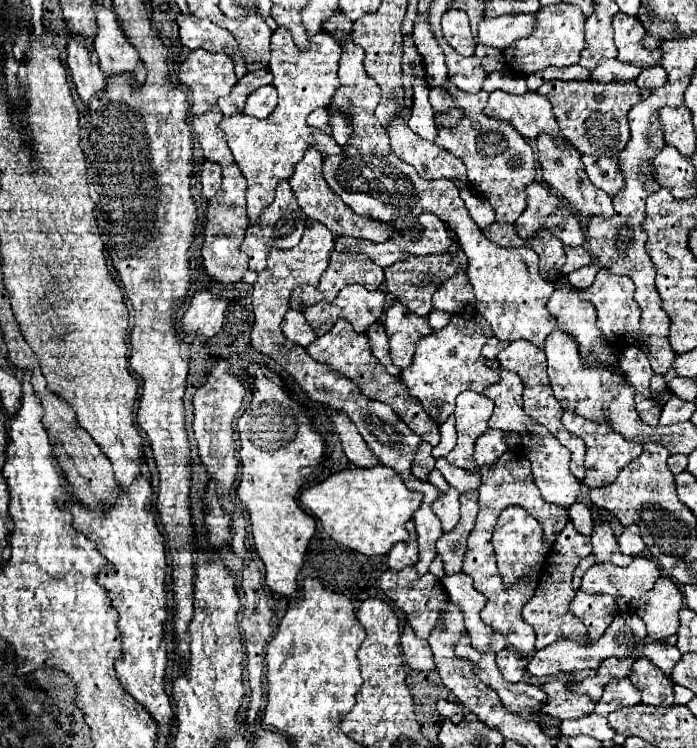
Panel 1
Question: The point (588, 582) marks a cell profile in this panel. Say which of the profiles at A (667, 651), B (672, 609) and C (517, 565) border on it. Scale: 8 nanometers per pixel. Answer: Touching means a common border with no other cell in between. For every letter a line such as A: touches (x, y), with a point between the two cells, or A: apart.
A: apart
B: touches (646, 592)
C: apart

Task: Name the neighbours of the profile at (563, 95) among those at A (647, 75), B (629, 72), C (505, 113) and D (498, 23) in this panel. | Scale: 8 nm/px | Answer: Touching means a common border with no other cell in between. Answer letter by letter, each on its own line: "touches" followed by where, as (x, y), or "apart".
A: touches (639, 87)
B: touches (611, 82)
C: touches (553, 115)
D: apart

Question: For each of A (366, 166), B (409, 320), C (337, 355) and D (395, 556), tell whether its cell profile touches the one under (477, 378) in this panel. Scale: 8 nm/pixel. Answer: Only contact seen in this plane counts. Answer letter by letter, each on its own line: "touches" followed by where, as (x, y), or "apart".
A: touches (484, 318)
B: touches (414, 350)
C: touches (418, 399)
D: apart

